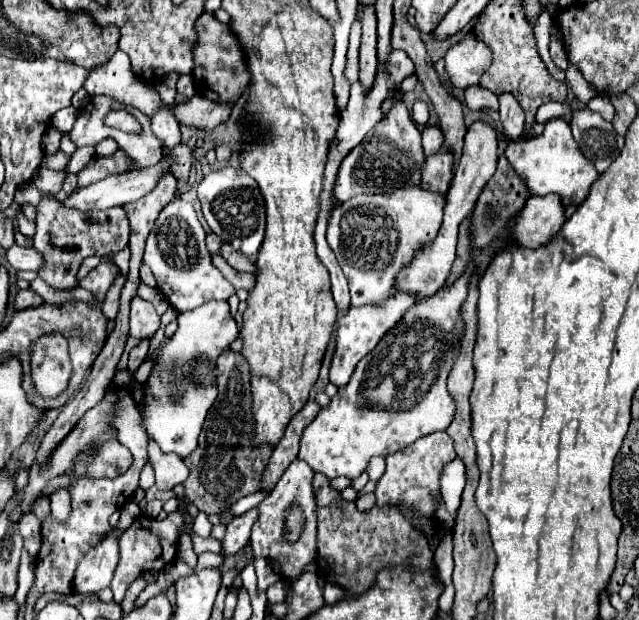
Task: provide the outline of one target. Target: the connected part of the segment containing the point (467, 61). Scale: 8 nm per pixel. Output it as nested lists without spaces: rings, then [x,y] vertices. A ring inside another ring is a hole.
[[[466,34],[462,42],[448,50],[444,60],[451,84],[466,89],[477,85],[480,76],[492,64],[492,50],[484,42],[476,40],[472,34]]]

